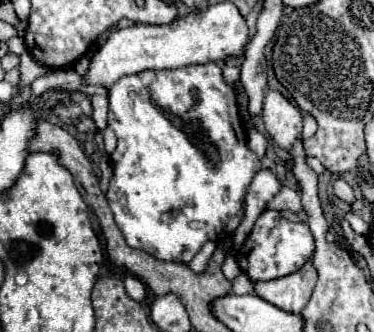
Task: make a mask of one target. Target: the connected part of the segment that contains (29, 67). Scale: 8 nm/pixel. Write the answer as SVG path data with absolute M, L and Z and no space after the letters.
M23 52L23 54L21 54L21 64L19 64L19 74L21 74L21 76L19 76L17 92L21 92L23 88L27 88L35 78L45 76L45 74L49 74L49 72L53 72L53 70L41 66L39 62L35 62L35 58L33 58L29 52Z

